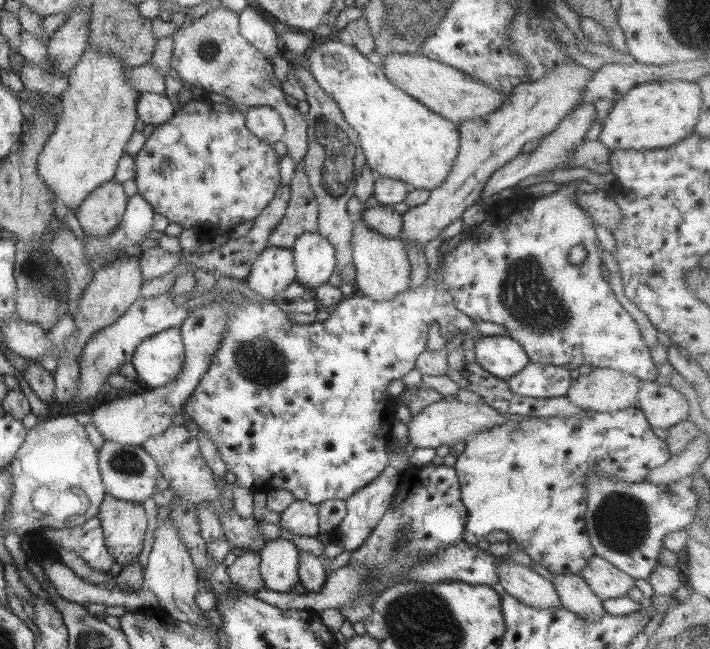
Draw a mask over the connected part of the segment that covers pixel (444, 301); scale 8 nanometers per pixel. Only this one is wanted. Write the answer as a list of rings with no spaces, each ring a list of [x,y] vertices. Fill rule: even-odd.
[[[438,266],[436,271],[428,268],[424,284],[418,288],[406,289],[398,295],[384,301],[372,300],[368,296],[346,296],[337,305],[330,309],[330,317],[324,322],[314,322],[312,324],[294,324],[290,322],[289,313],[283,312],[272,299],[264,302],[253,302],[244,298],[241,304],[234,300],[225,298],[214,300],[227,311],[227,331],[223,335],[223,340],[218,351],[213,355],[212,363],[208,366],[208,371],[204,374],[198,387],[194,390],[191,398],[183,405],[182,414],[187,420],[195,422],[202,428],[211,442],[216,446],[222,461],[230,472],[236,475],[235,486],[246,488],[250,492],[265,492],[272,489],[287,490],[296,499],[319,505],[325,500],[346,500],[360,488],[368,486],[376,476],[388,467],[389,445],[393,440],[391,435],[392,425],[396,418],[395,412],[399,403],[388,393],[389,384],[393,380],[404,379],[413,368],[415,368],[418,356],[427,350],[426,342],[429,329],[432,323],[438,323],[445,328],[452,327],[460,331],[476,330],[478,322],[470,319],[467,314],[462,313],[454,307],[454,298],[448,286],[442,280],[442,266]]]

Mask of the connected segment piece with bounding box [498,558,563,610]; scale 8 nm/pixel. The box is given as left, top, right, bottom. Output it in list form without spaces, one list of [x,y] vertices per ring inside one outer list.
[[[502,558],[500,564],[498,564],[498,581],[508,594],[511,594],[518,601],[531,608],[558,610],[563,606],[560,601],[560,595],[556,592],[556,587],[554,587],[552,580],[536,573],[533,568],[528,568],[522,564],[514,564],[512,560]]]

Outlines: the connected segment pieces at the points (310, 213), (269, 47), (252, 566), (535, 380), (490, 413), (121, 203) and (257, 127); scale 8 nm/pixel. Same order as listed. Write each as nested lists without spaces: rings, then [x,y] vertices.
[[[309,161],[298,162],[296,174],[290,182],[290,200],[284,218],[276,224],[268,236],[268,246],[291,249],[302,234],[316,233],[318,230],[318,203],[309,185],[309,178],[304,170]]]
[[[257,7],[239,12],[240,34],[267,57],[278,54],[277,26]]]
[[[254,551],[239,556],[234,560],[234,564],[226,568],[228,569],[228,575],[230,575],[230,581],[248,591],[263,590],[265,585],[260,574],[260,562],[261,556]]]
[[[531,362],[506,382],[510,390],[520,396],[560,398],[567,397],[575,374],[560,365]]]
[[[458,399],[428,404],[420,414],[412,415],[412,420],[408,427],[408,441],[412,446],[417,448],[438,448],[450,444],[456,445],[475,433],[502,425],[504,421],[508,421],[504,414],[492,408],[488,403],[478,403],[476,405],[464,403]]]
[[[114,178],[100,184],[80,203],[75,212],[85,234],[96,238],[110,237],[122,222],[128,197],[122,183]]]
[[[256,106],[244,109],[246,127],[254,136],[273,145],[285,136],[282,116],[273,108]]]

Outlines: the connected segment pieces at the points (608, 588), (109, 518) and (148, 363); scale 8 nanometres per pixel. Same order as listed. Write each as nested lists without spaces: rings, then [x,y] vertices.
[[[596,554],[590,557],[588,564],[579,575],[586,580],[592,592],[595,592],[602,601],[627,596],[635,586],[635,579],[632,576]]]
[[[106,494],[100,512],[97,517],[100,519],[103,530],[106,548],[112,554],[114,560],[120,565],[128,565],[134,558],[137,558],[142,548],[144,548],[144,538],[146,538],[147,516],[141,503],[114,498]]]
[[[178,327],[146,338],[131,359],[138,378],[149,389],[171,384],[182,371],[184,362],[185,349]]]

